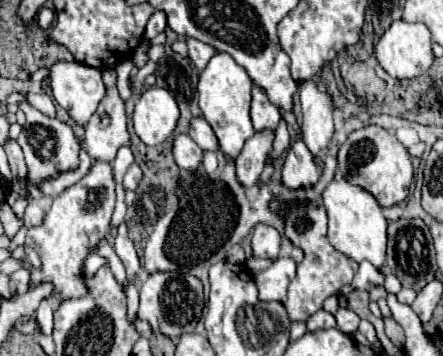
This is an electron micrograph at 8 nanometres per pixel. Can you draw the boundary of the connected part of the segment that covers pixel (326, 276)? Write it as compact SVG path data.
M291 201L291 205L285 209L283 215L283 227L285 227L285 237L305 253L303 261L297 265L295 279L289 283L285 309L291 321L307 321L317 309L323 307L323 301L329 295L337 295L343 285L351 283L353 275L357 273L357 263L329 243L327 213L321 203Z

